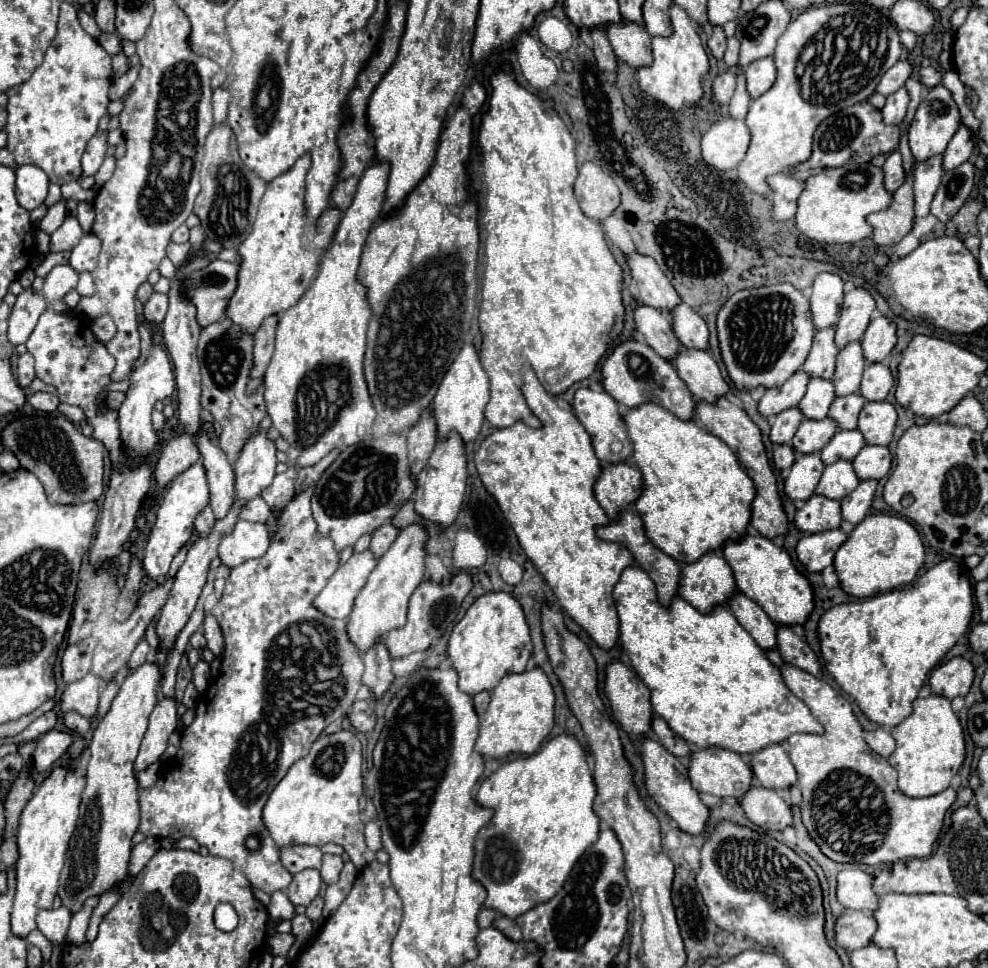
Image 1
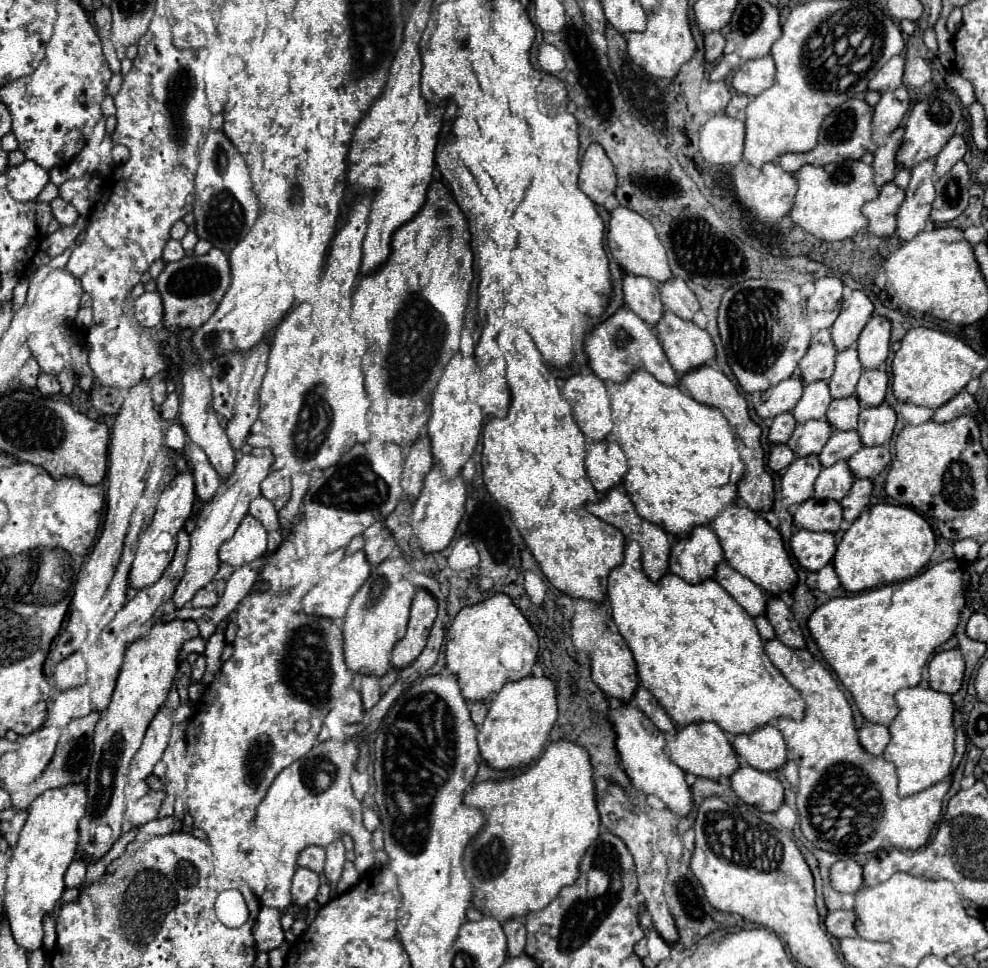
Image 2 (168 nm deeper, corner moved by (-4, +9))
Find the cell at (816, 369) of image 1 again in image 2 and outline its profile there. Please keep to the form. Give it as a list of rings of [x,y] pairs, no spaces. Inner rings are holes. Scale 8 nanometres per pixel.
[[[822,329],[814,333],[806,355],[798,363],[802,381],[804,383],[828,381],[834,373],[834,357],[836,357],[836,349],[830,339],[830,331]]]

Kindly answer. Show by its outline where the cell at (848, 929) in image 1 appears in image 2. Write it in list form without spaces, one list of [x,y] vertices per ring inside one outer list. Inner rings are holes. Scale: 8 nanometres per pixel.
[[[840,909],[840,911],[828,913],[828,917],[824,919],[824,925],[830,935],[834,935],[836,939],[844,939],[844,937],[856,937],[854,921],[856,921],[854,911]]]

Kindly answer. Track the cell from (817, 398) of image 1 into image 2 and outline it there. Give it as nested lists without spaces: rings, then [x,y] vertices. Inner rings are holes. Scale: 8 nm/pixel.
[[[826,381],[808,383],[808,385],[804,385],[804,393],[802,393],[798,405],[794,407],[792,415],[796,417],[798,423],[810,421],[810,419],[824,419],[830,401],[832,401],[832,397],[828,393]]]

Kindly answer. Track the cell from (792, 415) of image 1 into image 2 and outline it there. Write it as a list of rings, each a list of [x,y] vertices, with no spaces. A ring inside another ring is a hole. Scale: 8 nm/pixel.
[[[782,413],[774,419],[772,427],[770,427],[770,433],[768,433],[768,439],[772,443],[786,443],[788,437],[792,435],[792,431],[796,429],[796,419],[792,413]]]

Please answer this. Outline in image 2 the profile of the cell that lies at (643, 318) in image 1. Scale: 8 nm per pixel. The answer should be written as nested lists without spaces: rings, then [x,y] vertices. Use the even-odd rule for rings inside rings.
[[[624,273],[622,291],[624,291],[626,307],[630,307],[640,319],[644,319],[648,325],[656,325],[660,321],[664,313],[664,305],[660,301],[656,281],[648,277]]]

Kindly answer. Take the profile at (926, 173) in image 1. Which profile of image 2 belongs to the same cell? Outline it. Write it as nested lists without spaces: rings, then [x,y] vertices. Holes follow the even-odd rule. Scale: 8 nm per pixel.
[[[922,161],[912,169],[910,185],[906,189],[906,199],[896,215],[896,233],[900,241],[910,241],[920,231],[924,231],[924,223],[930,217],[932,201],[934,201],[934,161]]]

